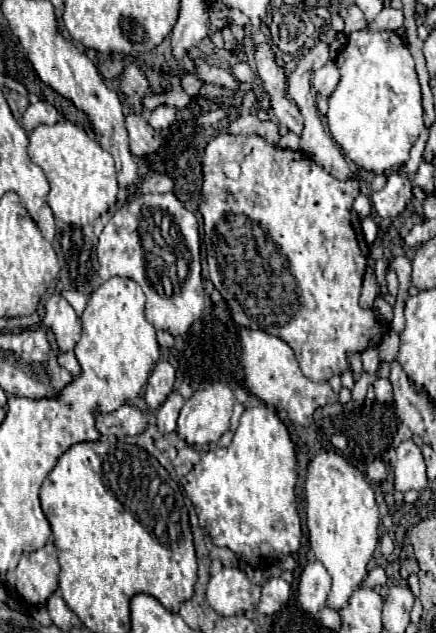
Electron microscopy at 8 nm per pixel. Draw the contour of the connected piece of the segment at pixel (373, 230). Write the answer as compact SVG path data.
M363 218L361 220L361 228L363 228L363 234L365 234L365 240L369 244L375 242L375 238L377 238L377 224L371 218Z

